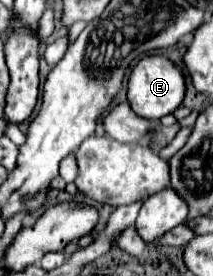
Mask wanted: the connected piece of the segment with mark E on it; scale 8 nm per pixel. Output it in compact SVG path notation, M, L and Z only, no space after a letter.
M145 56L133 68L127 82L127 100L137 116L147 120L159 120L165 114L173 114L173 110L181 104L185 94L183 74L173 62L165 56Z

